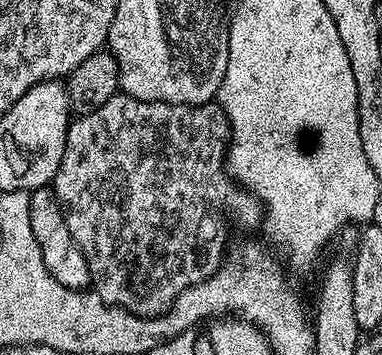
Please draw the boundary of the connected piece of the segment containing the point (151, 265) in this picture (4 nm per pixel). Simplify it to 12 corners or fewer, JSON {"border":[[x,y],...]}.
{"border":[[122,93],[72,118],[53,190],[110,307],[219,270],[218,102]]}

